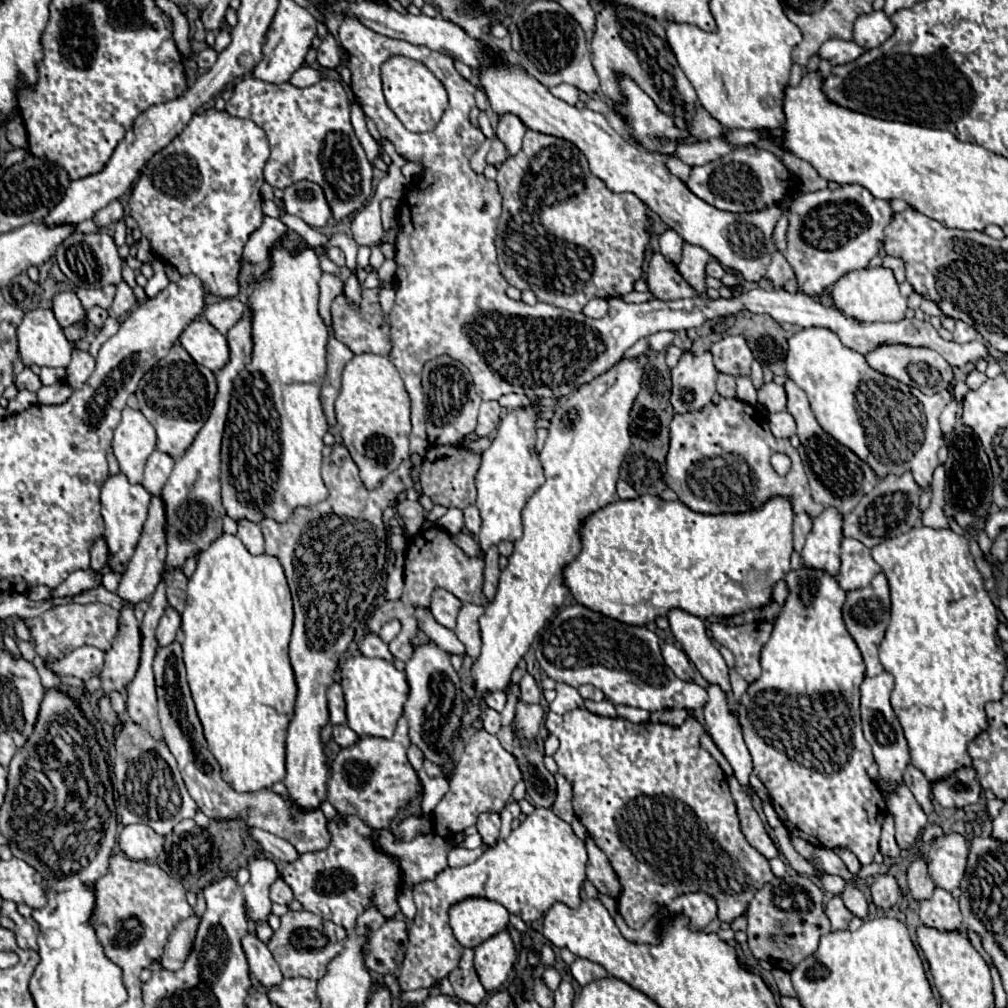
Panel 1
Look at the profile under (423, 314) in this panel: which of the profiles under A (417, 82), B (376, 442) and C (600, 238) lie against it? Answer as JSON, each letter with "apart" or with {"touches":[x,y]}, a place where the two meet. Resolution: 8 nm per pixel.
{"A":{"touches":[393,111]},"B":{"touches":[409,398]},"C":{"touches":[495,234]}}

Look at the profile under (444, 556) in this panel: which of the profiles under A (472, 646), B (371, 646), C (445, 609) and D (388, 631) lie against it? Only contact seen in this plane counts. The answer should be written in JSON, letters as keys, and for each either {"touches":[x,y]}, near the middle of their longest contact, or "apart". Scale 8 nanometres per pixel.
{"A":{"touches":[475,603]},"B":{"touches":[389,651]},"C":{"touches":[445,590]},"D":{"touches":[399,631]}}

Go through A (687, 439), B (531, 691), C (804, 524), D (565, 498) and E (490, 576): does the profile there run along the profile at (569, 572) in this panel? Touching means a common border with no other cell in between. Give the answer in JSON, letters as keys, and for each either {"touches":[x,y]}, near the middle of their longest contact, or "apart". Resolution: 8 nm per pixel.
{"A":{"touches":[739,511]},"B":"apart","C":{"touches":[792,533]},"D":{"touches":[580,542]},"E":"apart"}

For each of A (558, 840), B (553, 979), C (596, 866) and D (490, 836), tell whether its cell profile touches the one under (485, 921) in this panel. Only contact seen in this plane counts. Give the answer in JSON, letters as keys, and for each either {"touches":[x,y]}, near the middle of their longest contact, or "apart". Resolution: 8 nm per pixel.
{"A":{"touches":[468,898]},"B":"apart","C":"apart","D":"apart"}

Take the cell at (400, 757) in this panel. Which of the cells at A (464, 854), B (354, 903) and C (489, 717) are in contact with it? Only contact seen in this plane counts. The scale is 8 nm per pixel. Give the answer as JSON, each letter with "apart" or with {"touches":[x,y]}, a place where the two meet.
{"A":"apart","B":{"touches":[359,818]},"C":"apart"}

